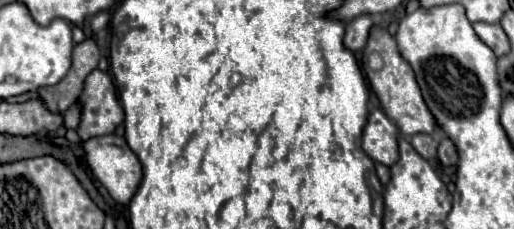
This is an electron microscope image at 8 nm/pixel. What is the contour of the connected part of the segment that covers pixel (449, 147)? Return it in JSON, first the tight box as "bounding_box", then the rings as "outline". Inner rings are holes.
{"bounding_box":[437,138,457,166],"outline":[[[443,138],[441,144],[439,144],[439,152],[437,152],[439,160],[443,166],[453,166],[457,164],[457,150],[455,150],[455,144],[449,140],[449,138]]]}

